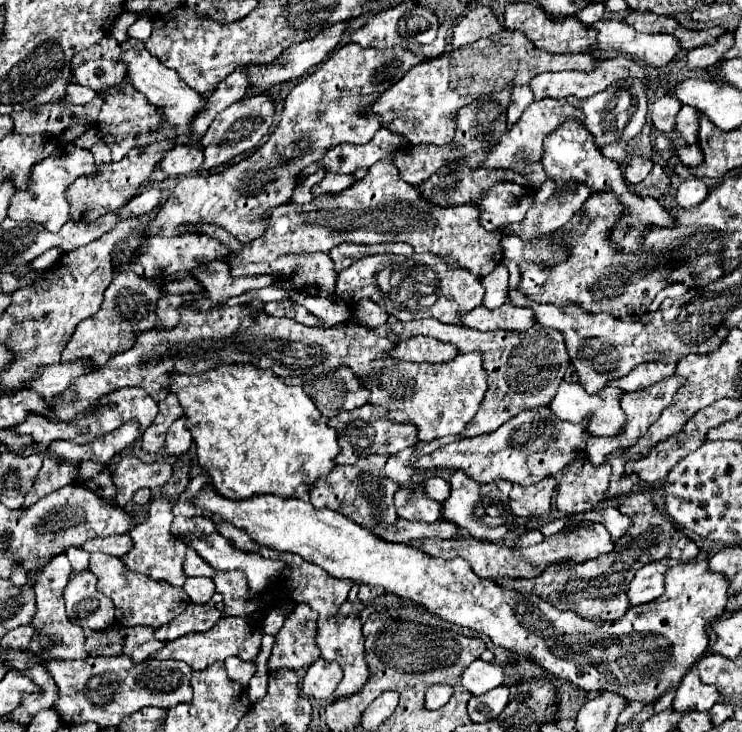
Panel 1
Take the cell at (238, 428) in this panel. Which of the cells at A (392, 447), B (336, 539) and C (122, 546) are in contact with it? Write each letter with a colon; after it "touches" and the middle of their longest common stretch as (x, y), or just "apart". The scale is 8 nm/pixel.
A: touches (339, 446)
B: touches (251, 497)
C: apart

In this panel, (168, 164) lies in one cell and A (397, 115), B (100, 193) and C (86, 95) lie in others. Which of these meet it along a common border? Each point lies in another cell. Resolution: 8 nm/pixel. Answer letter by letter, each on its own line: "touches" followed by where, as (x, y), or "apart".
A: apart
B: touches (165, 154)
C: apart

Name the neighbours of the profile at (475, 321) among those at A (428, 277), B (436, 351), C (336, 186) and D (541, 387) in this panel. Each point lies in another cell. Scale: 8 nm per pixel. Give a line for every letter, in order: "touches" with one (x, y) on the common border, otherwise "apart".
A: touches (468, 311)
B: apart
C: apart
D: touches (498, 330)

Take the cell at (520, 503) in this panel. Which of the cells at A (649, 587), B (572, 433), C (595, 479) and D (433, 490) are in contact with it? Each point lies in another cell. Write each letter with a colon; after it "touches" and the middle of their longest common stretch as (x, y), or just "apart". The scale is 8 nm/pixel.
A: apart
B: touches (535, 483)
C: touches (554, 491)
D: apart

